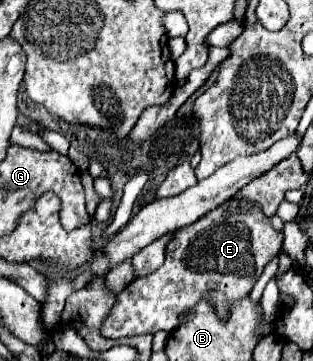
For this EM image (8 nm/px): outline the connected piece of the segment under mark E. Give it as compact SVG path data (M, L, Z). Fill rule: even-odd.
M231 200L225 206L207 212L207 216L199 218L195 224L187 228L179 228L179 232L175 232L175 238L167 244L165 262L161 268L157 268L149 276L133 280L119 294L119 308L115 308L115 312L105 320L103 336L117 340L125 336L155 334L159 330L165 330L167 334L171 334L175 332L175 328L181 326L179 316L187 314L199 300L213 302L217 318L227 320L235 300L241 300L251 292L253 284L263 274L263 268L279 254L281 242L283 242L283 232L275 230L267 222L267 216L261 212L261 208L253 206L251 210L241 210L241 204L237 200Z

